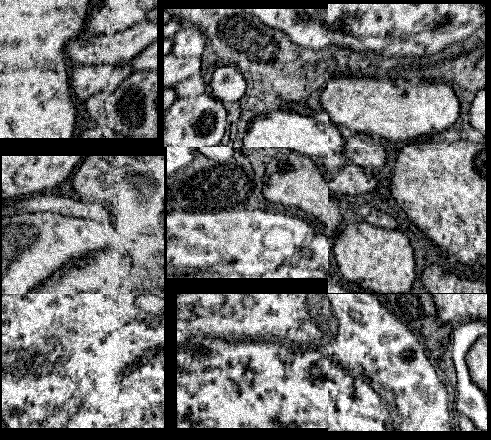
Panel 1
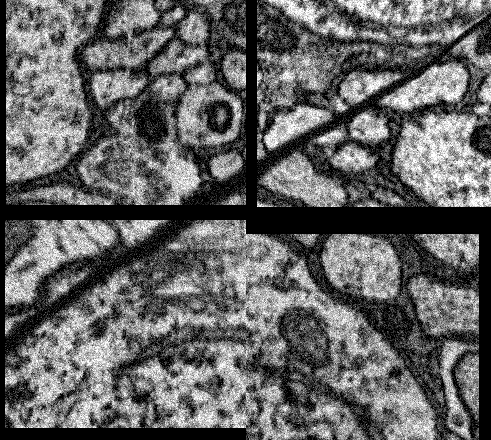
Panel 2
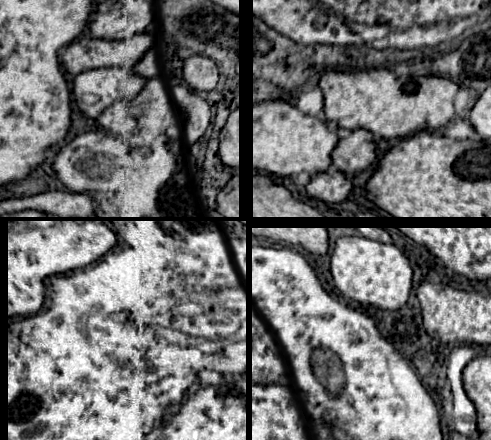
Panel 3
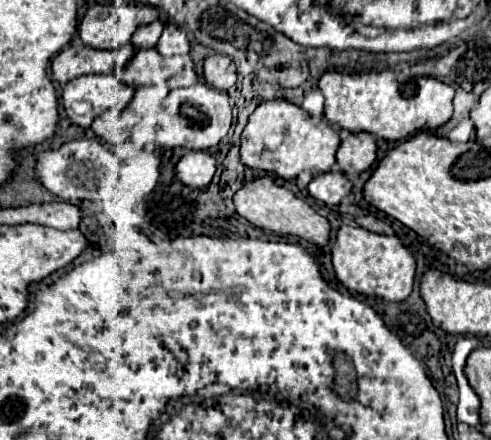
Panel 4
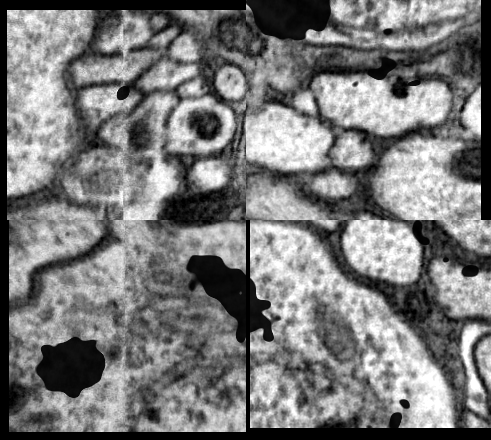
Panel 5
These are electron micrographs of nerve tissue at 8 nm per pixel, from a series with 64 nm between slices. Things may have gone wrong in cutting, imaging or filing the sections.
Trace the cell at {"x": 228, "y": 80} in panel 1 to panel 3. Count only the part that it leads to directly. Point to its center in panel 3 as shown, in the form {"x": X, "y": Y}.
{"x": 201, "y": 72}

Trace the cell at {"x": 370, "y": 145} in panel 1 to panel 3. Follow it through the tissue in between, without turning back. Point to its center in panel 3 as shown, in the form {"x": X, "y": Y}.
{"x": 355, "y": 154}

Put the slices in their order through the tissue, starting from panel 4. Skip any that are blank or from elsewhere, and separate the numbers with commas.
4, 3, 5, 2, 1

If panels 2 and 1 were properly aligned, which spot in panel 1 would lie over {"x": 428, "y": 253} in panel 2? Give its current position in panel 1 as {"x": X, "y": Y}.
{"x": 441, "y": 248}

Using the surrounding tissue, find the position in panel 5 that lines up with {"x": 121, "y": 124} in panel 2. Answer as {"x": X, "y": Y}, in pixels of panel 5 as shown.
{"x": 113, "y": 135}

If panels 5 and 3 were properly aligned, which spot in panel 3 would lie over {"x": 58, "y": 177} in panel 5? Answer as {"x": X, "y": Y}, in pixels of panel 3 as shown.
{"x": 57, "y": 162}

